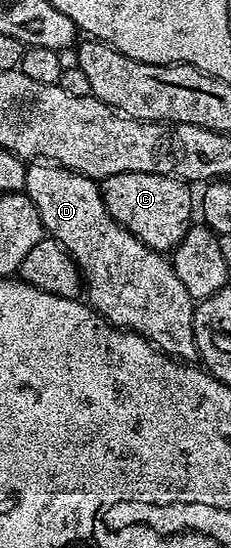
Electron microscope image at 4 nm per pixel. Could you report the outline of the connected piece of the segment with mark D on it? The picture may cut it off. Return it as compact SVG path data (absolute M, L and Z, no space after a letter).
M34 160L26 168L24 193L32 200L42 221L43 231L49 237L55 238L78 266L78 273L84 283L85 301L101 318L119 330L147 338L153 346L157 346L162 353L169 354L175 360L198 358L198 349L194 347L195 300L190 298L184 284L176 276L171 259L165 253L145 246L111 216L102 199L99 183L95 179L77 174L75 170L65 170L63 166Z

